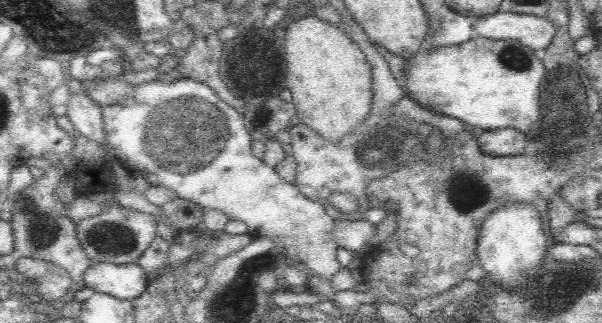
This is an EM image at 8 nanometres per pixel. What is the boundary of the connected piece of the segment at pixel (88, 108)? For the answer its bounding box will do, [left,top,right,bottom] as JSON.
[66,88,106,144]

